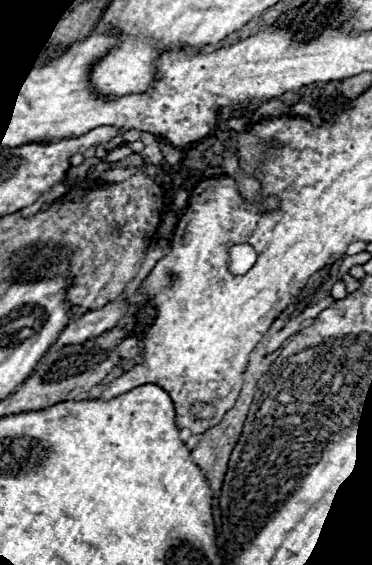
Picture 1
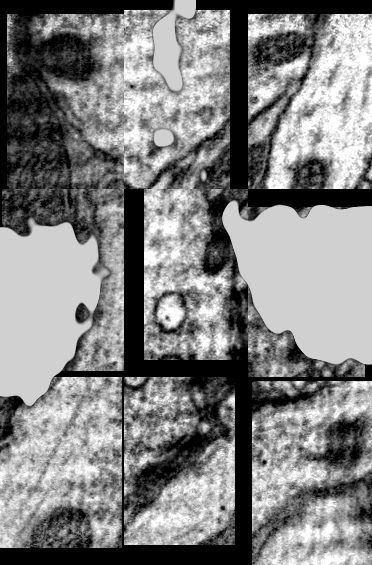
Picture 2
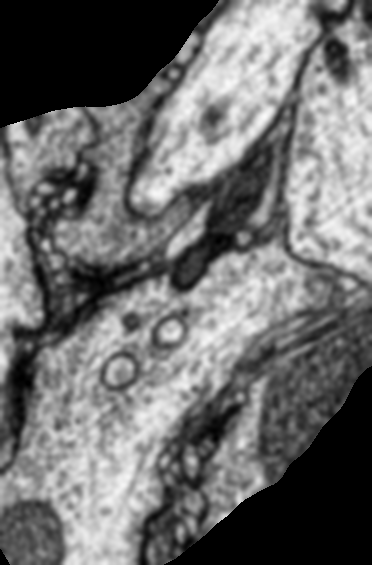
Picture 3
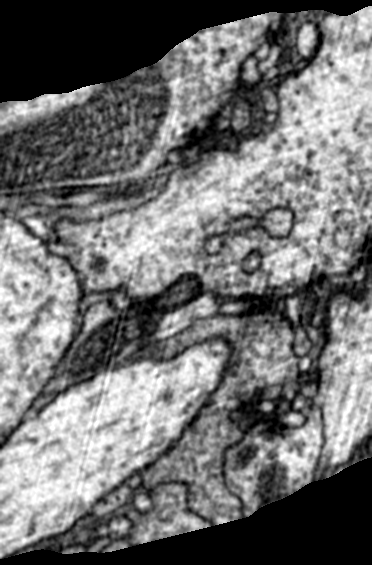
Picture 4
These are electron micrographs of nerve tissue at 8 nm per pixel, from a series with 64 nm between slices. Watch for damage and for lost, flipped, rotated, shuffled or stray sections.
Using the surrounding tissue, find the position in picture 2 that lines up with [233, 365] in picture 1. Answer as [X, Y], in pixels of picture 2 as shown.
[105, 228]

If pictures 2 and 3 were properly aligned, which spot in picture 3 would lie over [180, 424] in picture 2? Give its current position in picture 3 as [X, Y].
[47, 365]

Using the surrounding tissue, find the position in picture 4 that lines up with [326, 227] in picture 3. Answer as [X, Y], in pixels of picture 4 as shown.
[35, 288]

